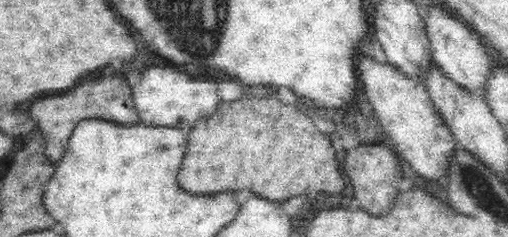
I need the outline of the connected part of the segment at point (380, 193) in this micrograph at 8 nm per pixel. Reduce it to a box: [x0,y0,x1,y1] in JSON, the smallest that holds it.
[343,144,399,216]

